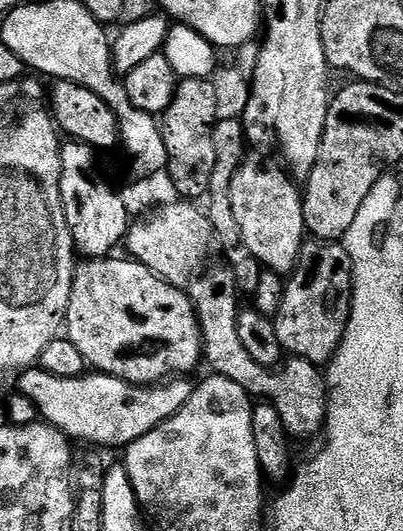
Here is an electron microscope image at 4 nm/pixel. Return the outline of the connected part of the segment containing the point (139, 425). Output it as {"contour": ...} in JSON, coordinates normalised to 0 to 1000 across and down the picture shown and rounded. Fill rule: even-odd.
{"contour":[[[94,691],[57,697],[47,712],[52,714],[42,727],[45,738],[62,742],[77,753],[82,766],[92,766],[99,787],[114,798],[151,810],[164,823],[189,832],[218,831],[226,838],[258,838],[266,846],[298,844],[295,847],[350,827],[350,819],[370,819],[370,812],[409,797],[429,782],[439,782],[439,774],[459,766],[479,731],[476,719],[464,719],[464,714],[424,714],[412,721],[370,727],[323,725],[315,718],[243,699],[208,701],[203,710],[144,710],[122,706]]]}

